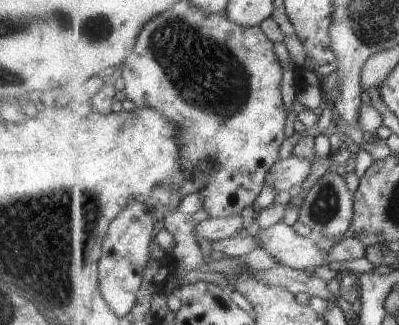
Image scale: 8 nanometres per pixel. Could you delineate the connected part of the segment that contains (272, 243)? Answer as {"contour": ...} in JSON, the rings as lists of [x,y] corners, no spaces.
{"contour":[[[285,221],[261,229],[255,238],[280,264],[295,270],[314,269],[326,261],[327,253],[318,249],[316,237],[301,236]]]}

